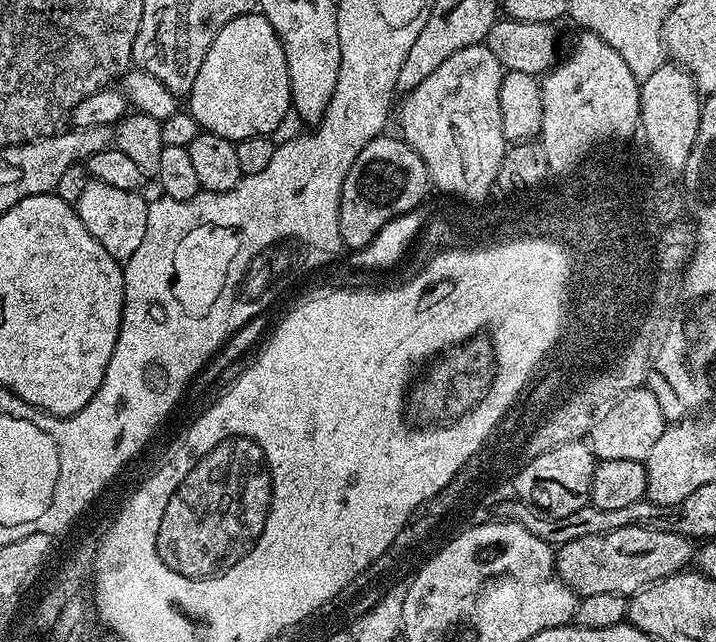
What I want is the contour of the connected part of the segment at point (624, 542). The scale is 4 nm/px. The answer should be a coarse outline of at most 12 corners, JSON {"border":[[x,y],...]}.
{"border":[[632,524],[559,545],[577,597],[631,598],[687,569],[694,544]]}

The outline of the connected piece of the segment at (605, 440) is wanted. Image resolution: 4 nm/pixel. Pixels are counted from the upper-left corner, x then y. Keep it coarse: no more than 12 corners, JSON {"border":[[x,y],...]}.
{"border":[[651,388],[622,394],[586,440],[597,461],[642,462],[666,421]]}

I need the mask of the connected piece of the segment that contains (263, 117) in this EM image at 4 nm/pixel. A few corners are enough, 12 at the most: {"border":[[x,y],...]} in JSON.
{"border":[[259,11],[206,50],[186,97],[233,142],[290,116],[282,42]]}

